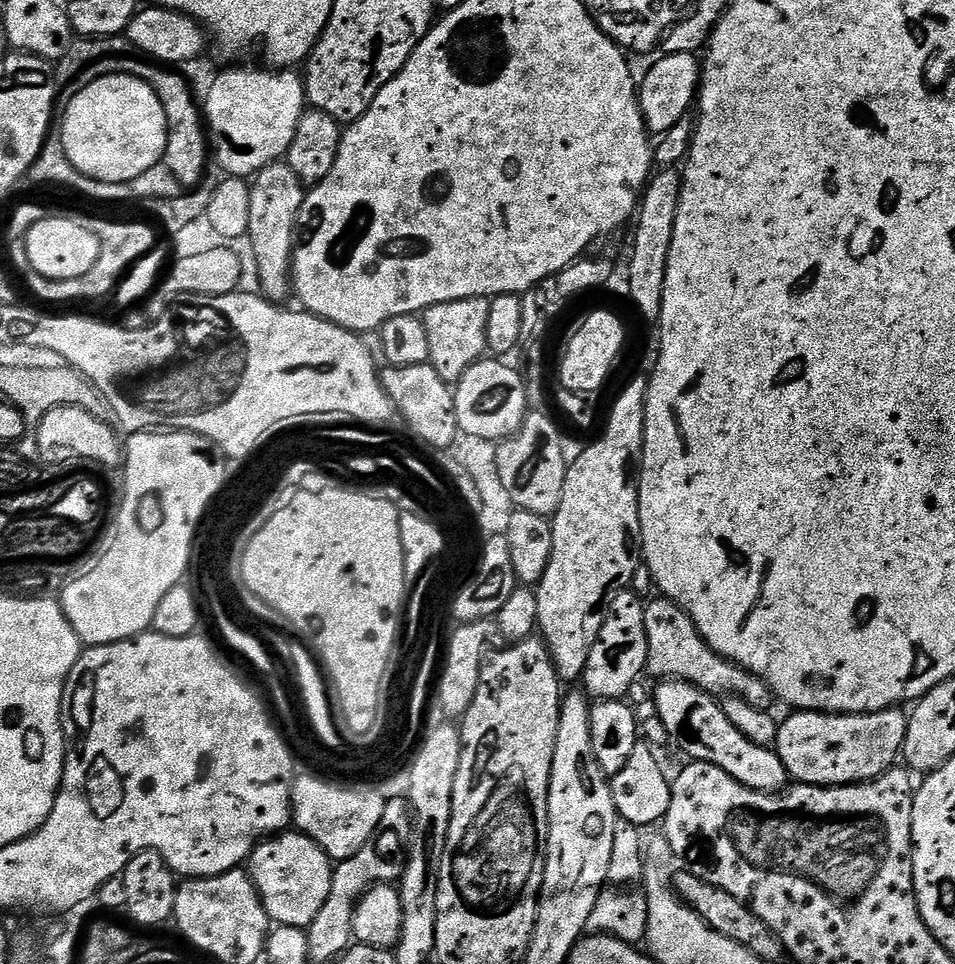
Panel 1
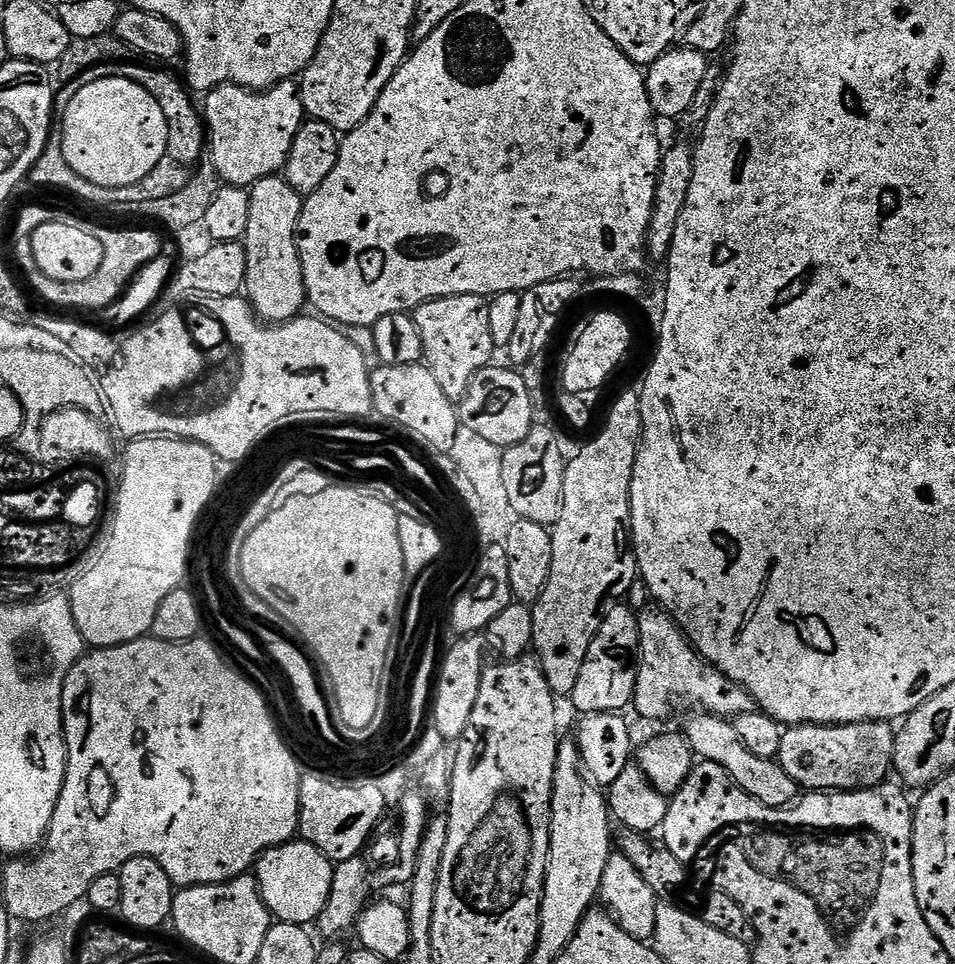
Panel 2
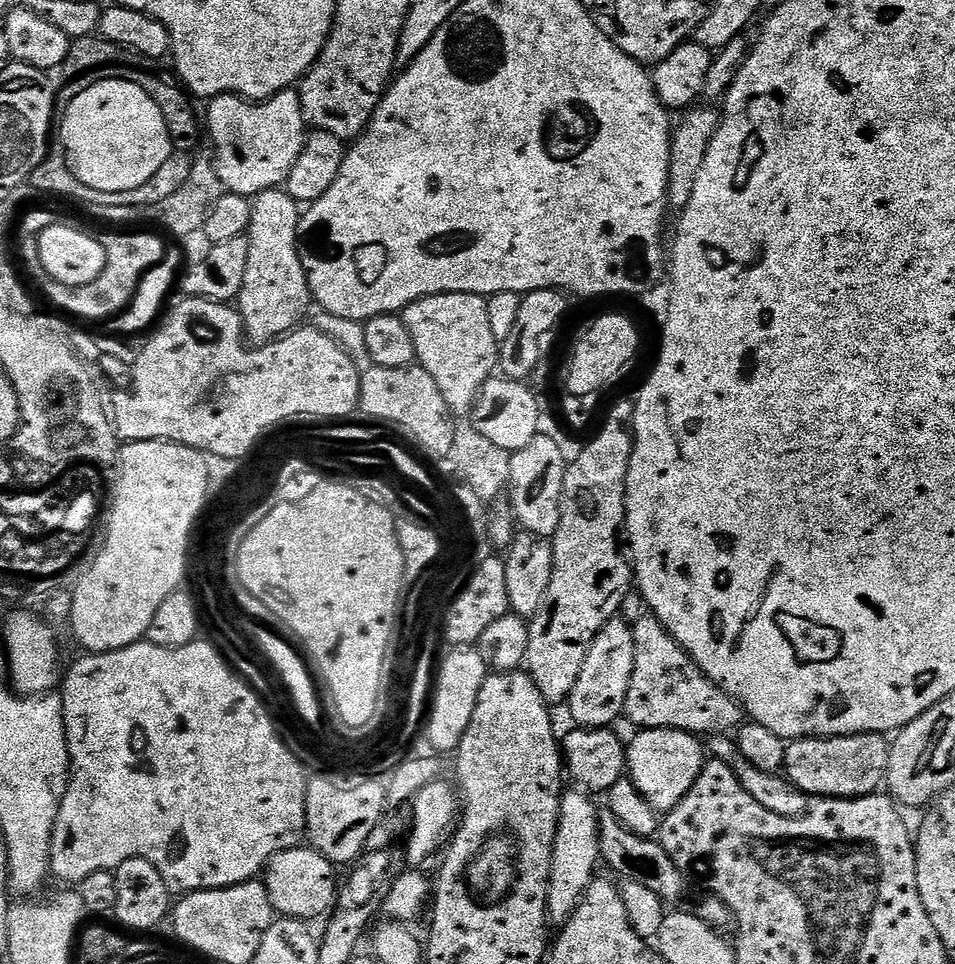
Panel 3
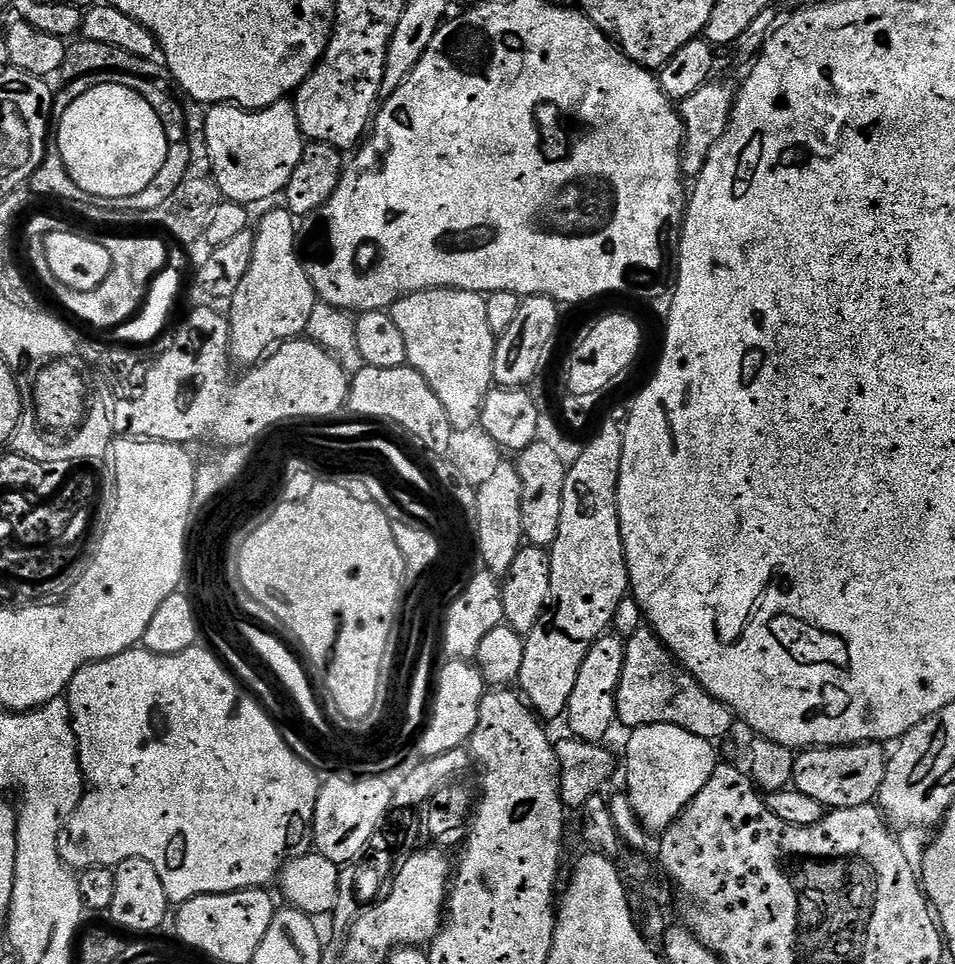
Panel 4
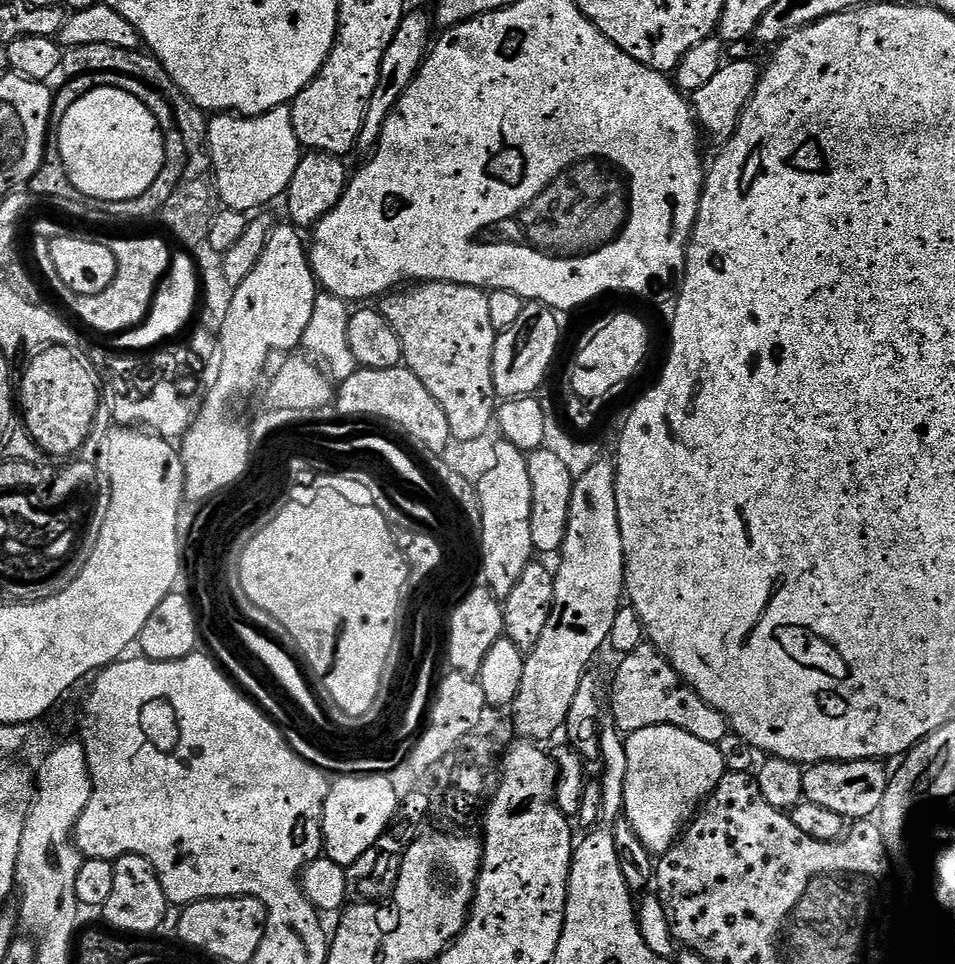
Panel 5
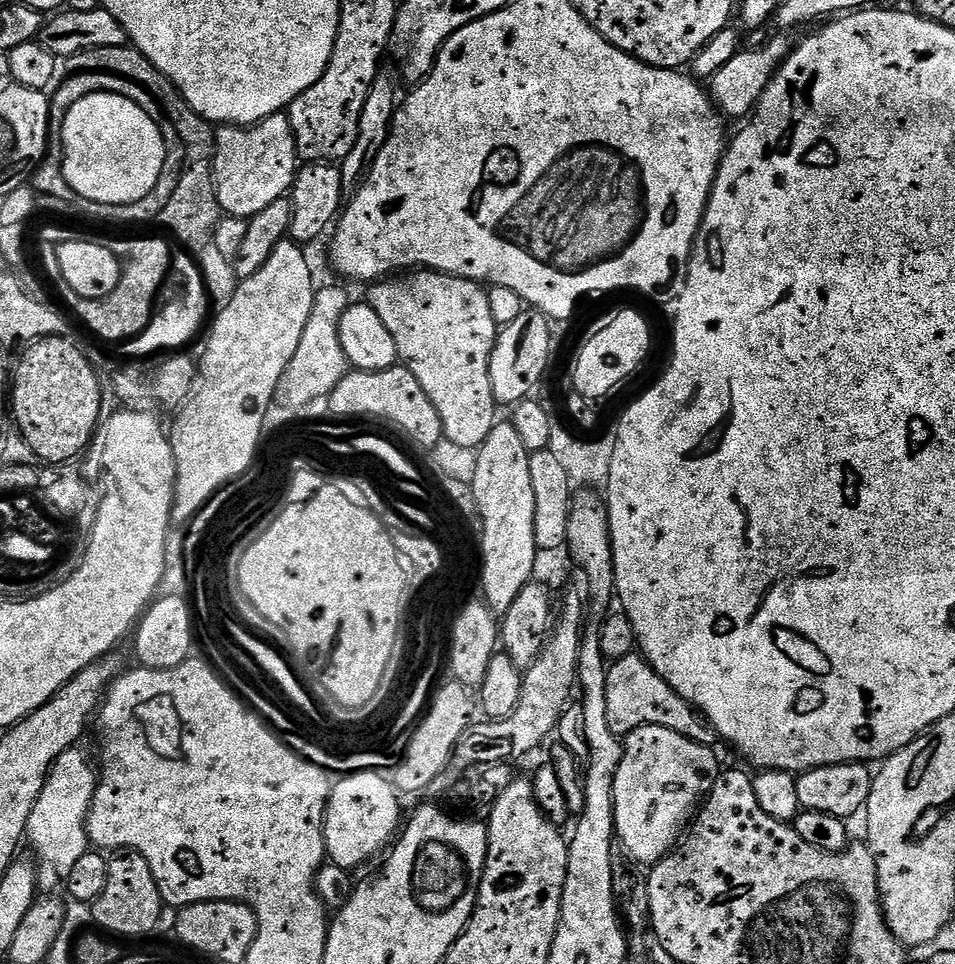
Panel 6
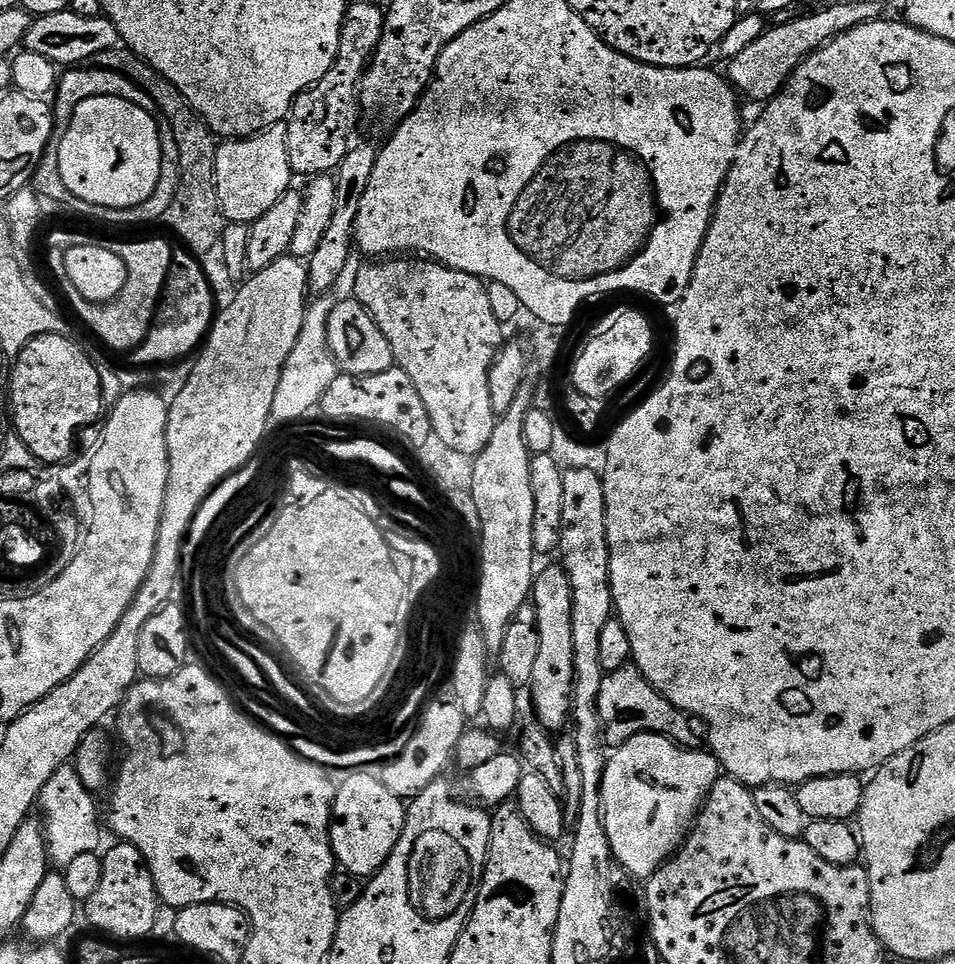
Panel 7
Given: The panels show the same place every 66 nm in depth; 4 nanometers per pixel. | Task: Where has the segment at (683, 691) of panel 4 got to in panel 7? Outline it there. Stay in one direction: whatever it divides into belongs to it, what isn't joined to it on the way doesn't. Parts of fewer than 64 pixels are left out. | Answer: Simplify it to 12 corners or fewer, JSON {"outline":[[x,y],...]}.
{"outline":[[634,666],[607,673],[598,714],[609,745],[653,732],[700,750],[708,727]]}

